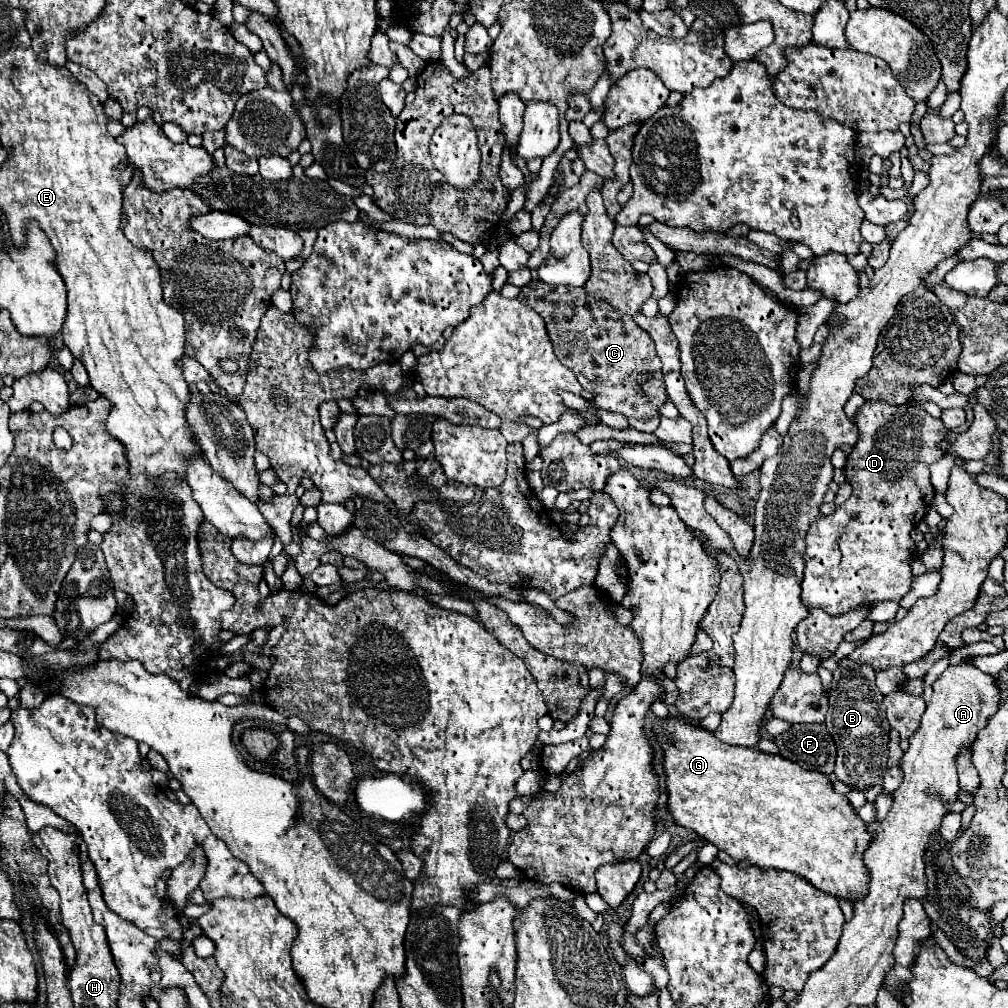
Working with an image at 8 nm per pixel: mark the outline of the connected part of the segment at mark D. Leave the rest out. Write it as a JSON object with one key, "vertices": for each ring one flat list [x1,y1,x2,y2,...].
{"vertices":[[881,400,865,402,855,414,855,426,859,430,859,440,845,464,845,476,853,486,853,494,831,516,819,516,819,520,811,522,805,536,801,600,807,604,807,608,823,608,833,616,849,612,865,602,901,600,909,592,913,578,909,556,915,548,909,532,919,524,919,520,923,520,925,510,935,496,929,466,943,458,939,444,949,436,945,424,929,416,921,406,893,406]]}

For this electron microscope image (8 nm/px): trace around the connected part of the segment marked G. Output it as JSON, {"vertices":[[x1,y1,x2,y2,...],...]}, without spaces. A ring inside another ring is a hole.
{"vertices":[[665,718,663,724,661,724,661,734,655,734,657,742,661,744,663,748,663,768,665,768,665,782,667,782,667,810,669,814,673,816,673,822,683,826,683,828,689,828,693,830,699,838,715,844,719,850,727,852,735,862,741,862,741,860,749,860,751,864,755,866,761,866,761,868,777,868,777,870,787,870,787,872,795,872,799,876,803,876,805,880,809,880,815,888,827,892,827,894,833,894,837,898,849,898,849,900,857,900,859,896,863,896,865,888,867,888,867,868,863,864,863,852,867,850,869,842,873,840,873,836,865,830,865,822,855,816,855,810,851,808,851,804,847,802,847,798,839,792,835,792,831,788,831,782,827,776,819,774,819,772,809,772,809,770,803,770,801,766,781,758,779,754,765,754,757,748,743,748,743,746,727,746,723,744,721,740,717,740,713,736,713,732,701,728,701,726,695,726,695,724,689,724,685,722,683,718]]}

